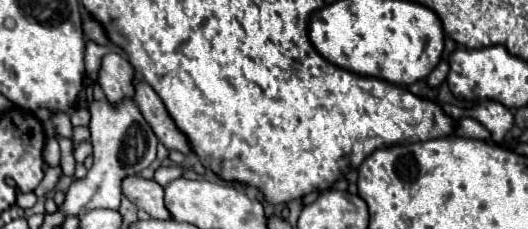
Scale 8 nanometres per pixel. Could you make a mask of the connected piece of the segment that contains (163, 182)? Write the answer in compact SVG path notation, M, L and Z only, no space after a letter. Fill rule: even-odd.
M159 167L157 171L155 171L155 181L161 185L161 187L167 187L173 179L177 179L177 177L181 177L181 169L179 167Z

